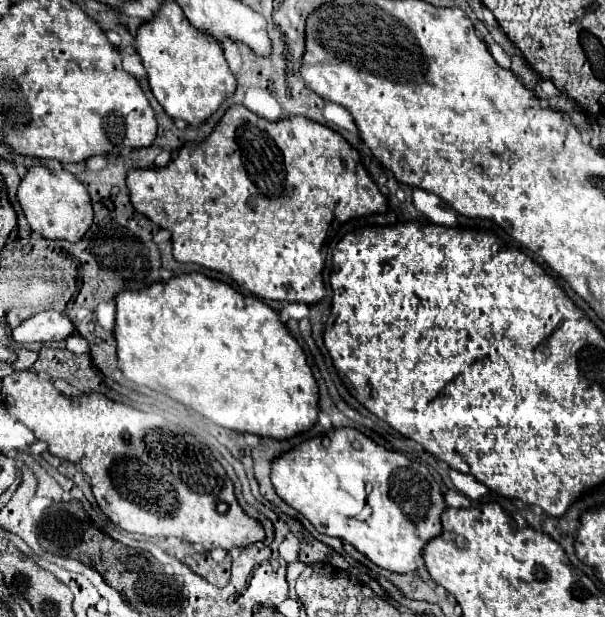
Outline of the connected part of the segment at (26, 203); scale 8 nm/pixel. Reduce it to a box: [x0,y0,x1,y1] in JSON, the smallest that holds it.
[16,165,92,241]

